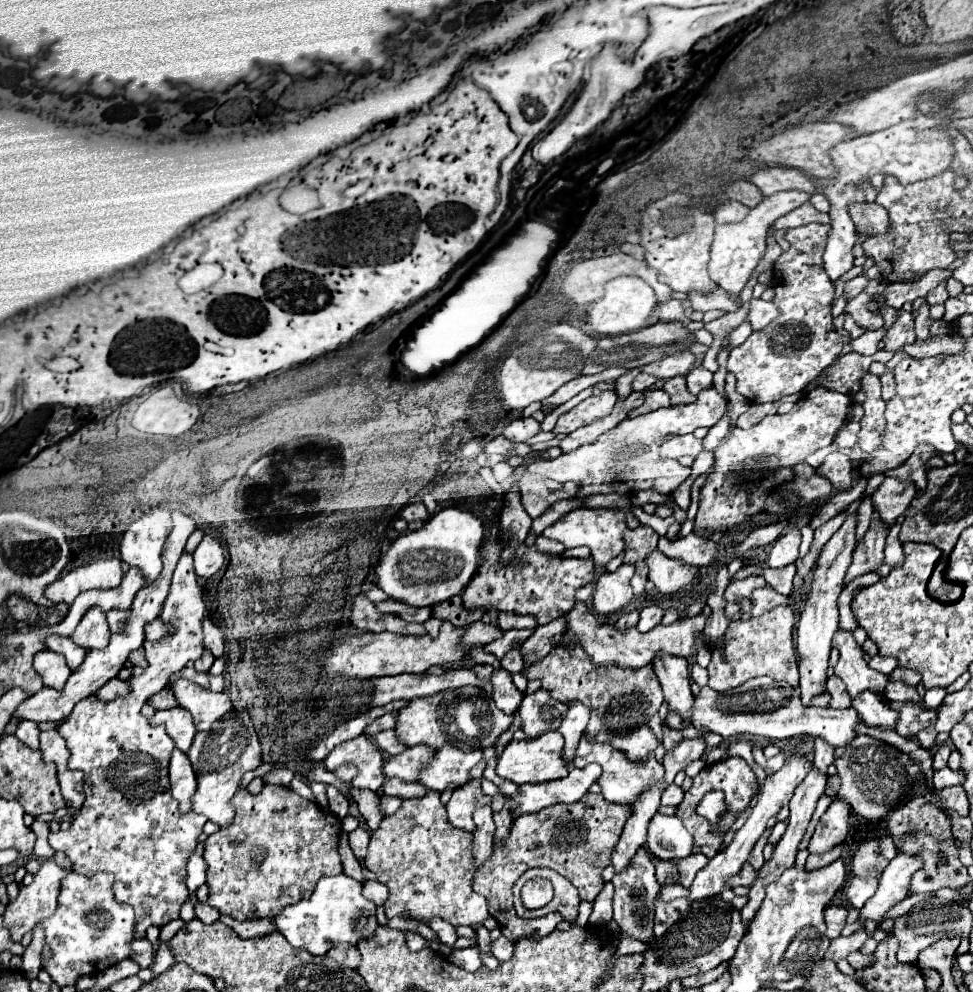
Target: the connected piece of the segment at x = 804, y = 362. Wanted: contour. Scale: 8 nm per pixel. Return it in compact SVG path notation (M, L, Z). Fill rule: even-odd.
M805 224L785 232L791 244L775 262L775 306L781 316L763 332L751 334L741 346L733 348L727 358L727 372L737 378L737 392L753 403L777 402L785 396L799 394L803 388L833 364L841 352L837 332L831 330L831 302L835 286L823 270L823 250L829 224Z

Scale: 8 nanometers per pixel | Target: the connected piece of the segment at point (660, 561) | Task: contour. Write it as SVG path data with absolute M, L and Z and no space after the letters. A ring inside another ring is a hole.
M655 550L647 556L649 580L655 584L659 594L673 594L679 588L687 586L695 578L693 566L685 566L681 560L673 560L663 552Z

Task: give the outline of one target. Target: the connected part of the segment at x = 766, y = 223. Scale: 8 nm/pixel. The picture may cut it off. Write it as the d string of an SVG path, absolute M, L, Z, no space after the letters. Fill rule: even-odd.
M799 190L793 192L779 192L773 196L767 196L759 206L751 208L749 214L741 222L733 224L717 224L715 226L715 240L711 244L711 262L709 262L709 276L717 282L719 288L727 290L735 298L739 298L739 292L751 278L753 270L757 268L759 260L765 254L765 234L767 228L783 214L795 210L797 206L805 204L811 198L811 194L803 194Z

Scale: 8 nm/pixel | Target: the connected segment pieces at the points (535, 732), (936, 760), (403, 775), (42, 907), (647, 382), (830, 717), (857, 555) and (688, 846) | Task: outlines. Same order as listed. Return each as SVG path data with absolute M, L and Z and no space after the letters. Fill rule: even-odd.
M539 688L535 694L525 696L519 706L521 730L527 734L527 738L537 738L545 732L557 730L565 712L567 704L557 702L547 694L547 690Z
M941 744L933 756L933 770L941 770L947 766L947 760L949 760L949 754L951 754L953 746L951 744Z
M417 744L413 748L405 748L401 754L385 760L385 776L399 778L405 782L419 782L419 772L425 764L429 764L435 756L435 748L427 744Z
M47 858L47 860L41 862L41 868L39 868L39 872L35 874L33 882L31 882L29 886L21 886L19 896L17 896L13 902L7 904L7 910L5 910L5 914L3 914L3 920L7 922L7 928L9 928L9 932L11 932L13 942L21 942L21 938L23 938L25 932L33 930L39 920L51 916L51 914L57 910L57 898L59 898L59 890L61 890L61 880L63 880L69 872L71 872L71 870L59 868L59 864L57 864L55 860Z
M641 372L635 380L633 380L633 390L641 392L641 390L647 390L649 386L657 386L659 384L659 378L653 376L653 374L647 374L647 372Z
M761 676L747 680L745 684L737 686L735 690L717 692L707 688L701 688L699 696L695 696L695 718L697 726L703 726L703 730L711 730L723 738L731 738L735 734L755 734L765 736L773 740L785 740L793 736L809 734L813 738L823 738L831 746L849 746L857 736L857 724L859 716L855 708L817 708L809 706L805 708L801 704L801 698L797 692L791 692L791 686L787 682L777 682L773 678Z
M873 510L869 530L865 532L865 538L859 540L853 550L853 562L847 570L845 584L865 572L875 570L879 564L883 564L883 544L885 544L887 532L889 530L885 530L885 522L879 522L879 514L877 510Z
M655 814L649 824L647 846L657 858L687 858L693 852L693 836L677 816Z

